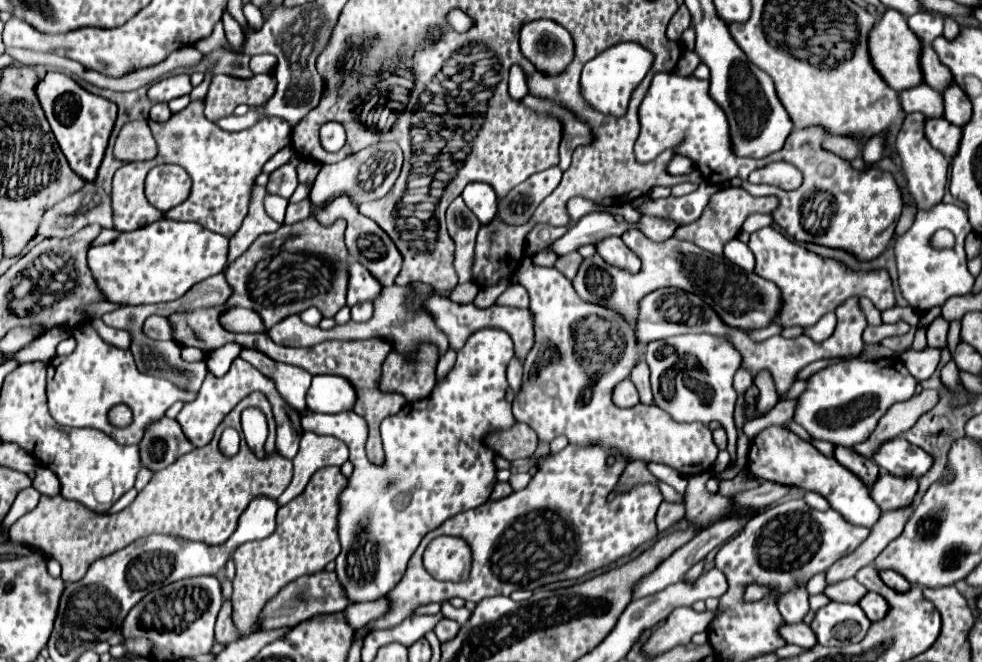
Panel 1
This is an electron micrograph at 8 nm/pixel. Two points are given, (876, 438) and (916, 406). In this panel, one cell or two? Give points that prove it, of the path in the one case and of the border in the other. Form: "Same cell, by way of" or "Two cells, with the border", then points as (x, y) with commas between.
Same cell, by way of (882, 434)

